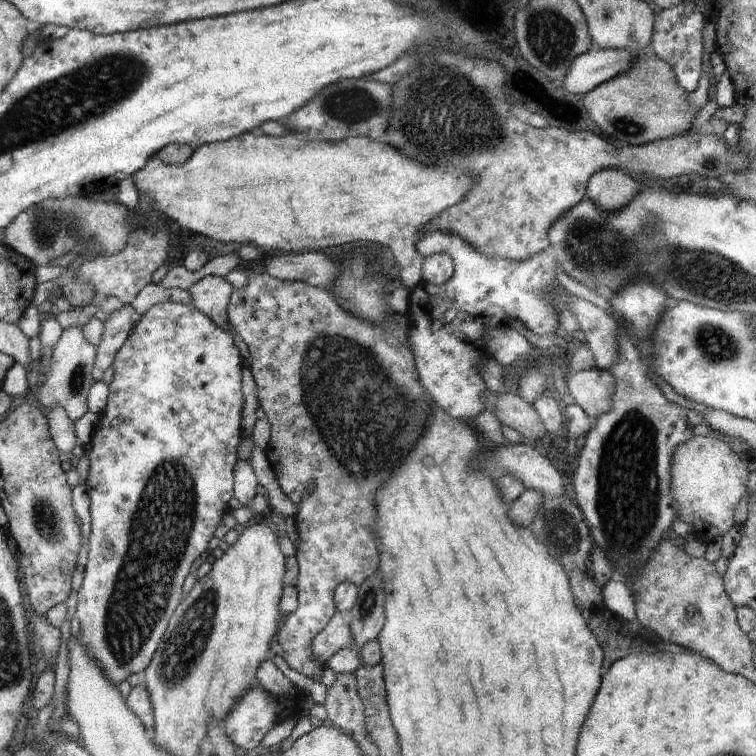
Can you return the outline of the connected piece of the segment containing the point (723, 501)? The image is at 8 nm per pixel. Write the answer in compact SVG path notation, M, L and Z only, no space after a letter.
M708 434L707 436L702 435L694 435L690 440L686 440L686 442L682 442L680 446L676 446L676 450L674 450L674 454L672 454L672 476L670 476L670 492L672 492L672 496L674 496L674 500L676 500L676 512L678 512L678 518L682 520L682 522L686 522L687 524L694 526L696 530L699 530L699 540L702 542L707 542L712 540L713 537L722 537L732 526L734 523L734 510L740 502L740 499L745 494L749 494L748 488L746 485L748 484L748 475L750 470L752 469L751 464L747 464L732 450L731 446L727 443L727 440L719 435Z

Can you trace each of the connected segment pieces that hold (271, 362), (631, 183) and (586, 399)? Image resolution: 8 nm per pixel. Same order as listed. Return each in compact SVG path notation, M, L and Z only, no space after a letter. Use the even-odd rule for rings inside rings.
M255 271L249 274L248 286L246 288L241 288L240 290L235 288L234 292L232 292L232 298L230 298L227 306L227 318L234 331L248 346L250 356L252 357L250 372L252 372L257 388L254 402L260 404L271 425L269 443L264 448L266 456L271 462L282 492L288 497L288 500L293 500L297 508L293 518L299 535L298 539L300 540L295 554L299 564L298 582L295 585L299 605L284 620L284 624L280 624L276 641L282 645L282 650L284 650L282 658L286 660L288 666L292 670L304 674L304 676L312 677L312 675L321 670L318 669L320 660L318 658L314 660L314 656L312 656L312 640L320 632L324 632L326 625L335 613L335 588L343 581L364 582L366 578L370 578L377 571L380 561L378 546L376 546L376 540L374 540L374 530L372 530L372 526L376 524L376 498L374 498L374 492L378 488L382 488L382 484L388 480L388 476L392 476L394 468L400 466L400 460L404 460L404 456L412 450L412 444L416 444L416 440L424 434L424 424L426 424L426 418L430 416L430 404L428 404L426 390L420 384L414 356L412 356L412 350L410 350L410 344L408 344L407 314L390 314L390 320L380 322L380 324L372 324L368 320L360 320L360 318L352 316L348 310L344 310L340 304L336 304L336 296L327 288L315 287L307 282L278 280L268 276L268 274ZM311 482L314 482L316 486L311 492L308 492L306 488Z
M602 168L587 182L587 198L604 212L618 212L636 194L644 190L647 182L634 180L627 172L616 168Z
M597 367L594 371L580 371L576 374L572 374L567 380L568 391L574 400L581 405L587 413L593 414L592 424L594 424L595 419L604 414L605 412L610 412L612 410L612 394L614 394L614 378L608 370L602 370Z

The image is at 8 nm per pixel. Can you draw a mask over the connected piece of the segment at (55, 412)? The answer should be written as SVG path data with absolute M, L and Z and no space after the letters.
M52 406L50 410L43 408L43 413L48 419L49 433L56 448L64 458L71 457L74 447L79 444L74 422L58 406Z

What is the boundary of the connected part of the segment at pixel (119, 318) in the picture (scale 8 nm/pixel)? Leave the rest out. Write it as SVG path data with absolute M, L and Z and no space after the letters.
M125 305L120 310L110 312L110 318L103 322L101 340L96 347L96 356L92 376L95 382L100 382L104 372L112 366L116 354L133 332L133 328L142 320L142 315L136 312L132 305Z

